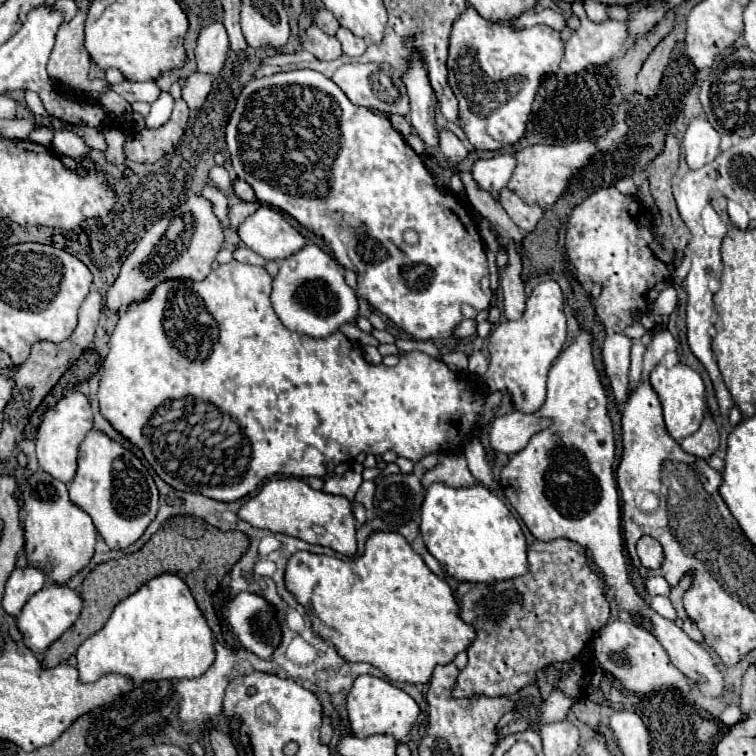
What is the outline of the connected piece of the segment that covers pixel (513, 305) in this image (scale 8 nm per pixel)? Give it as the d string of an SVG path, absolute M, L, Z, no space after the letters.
M506 243L508 249L508 265L500 277L500 289L502 289L502 303L504 303L504 315L506 319L520 319L526 307L526 293L520 279L522 271L522 259L514 249L514 243Z

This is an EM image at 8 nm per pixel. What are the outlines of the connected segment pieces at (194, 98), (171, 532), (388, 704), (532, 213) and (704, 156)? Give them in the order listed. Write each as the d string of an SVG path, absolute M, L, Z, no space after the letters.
M194 71L192 75L188 75L184 79L184 87L182 87L182 99L188 103L190 109L200 107L212 87L212 75L204 75L200 71Z
M170 517L140 551L100 563L86 575L82 583L82 599L84 599L82 613L78 621L46 651L44 665L54 667L58 663L64 663L70 655L76 653L82 641L86 641L90 635L94 635L104 627L114 607L124 597L136 593L146 581L162 573L172 573L182 577L182 581L192 591L192 597L198 601L198 607L206 617L216 641L226 643L222 625L212 607L212 595L218 591L220 581L226 577L226 573L230 573L230 569L238 563L238 559L248 551L248 547L250 547L250 539L240 531L220 531L210 523L204 523L204 519L196 519L196 517Z
M360 675L354 679L352 691L346 695L346 709L350 719L350 733L354 737L364 739L370 735L386 733L392 735L398 743L408 743L410 731L416 725L416 719L420 715L418 703L408 693L394 687L390 681L368 677L368 675Z
M504 187L498 195L498 201L502 203L502 207L506 209L506 213L510 215L510 219L522 229L522 231L534 231L536 223L542 219L544 211L538 203L526 203L524 199L520 199L520 195L516 195L512 189Z
M696 117L684 133L684 153L688 167L700 169L712 163L720 153L718 145L720 145L718 131L704 117Z

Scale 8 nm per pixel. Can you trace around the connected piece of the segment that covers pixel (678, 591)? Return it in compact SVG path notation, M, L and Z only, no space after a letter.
M676 585L676 587L670 591L670 601L672 601L674 609L678 611L678 617L680 617L680 619L686 619L686 611L684 611L684 607L682 607L682 595L684 595L684 591L686 591L686 589L682 589L680 585Z

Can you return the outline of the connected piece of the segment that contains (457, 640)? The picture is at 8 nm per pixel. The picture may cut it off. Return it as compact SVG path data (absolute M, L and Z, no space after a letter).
M378 531L378 533L372 533L366 541L366 551L362 557L356 557L356 559L338 559L338 557L328 557L328 555L314 555L314 553L308 553L308 551L298 551L290 557L288 561L288 567L286 567L286 587L296 595L296 599L304 605L304 609L310 613L310 619L312 619L312 625L314 625L314 631L328 643L332 643L338 653L350 661L350 663L356 663L356 661L366 661L366 663L372 663L374 667L378 667L390 681L396 681L396 683L410 683L410 685L426 685L430 683L432 679L432 673L434 673L434 667L436 665L446 665L446 663L452 663L454 657L460 653L460 651L466 651L468 645L476 639L476 631L472 625L464 623L460 619L460 613L458 613L458 603L452 595L452 589L450 585L436 577L424 563L424 559L408 545L408 541L400 535L400 533L384 533L384 531Z

